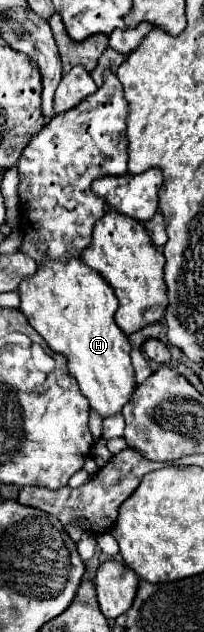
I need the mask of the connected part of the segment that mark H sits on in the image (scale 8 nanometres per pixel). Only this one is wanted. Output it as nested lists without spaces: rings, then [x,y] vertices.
[[[72,257],[68,261],[44,259],[38,263],[32,277],[20,281],[18,293],[20,311],[26,315],[28,323],[42,335],[50,351],[68,357],[68,371],[78,381],[80,391],[88,397],[90,407],[102,417],[120,413],[136,389],[136,383],[128,335],[114,323],[118,299],[112,287],[98,271],[84,265],[78,257]]]

